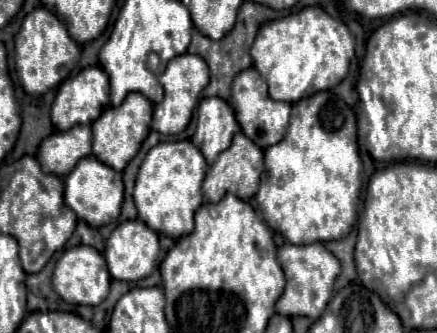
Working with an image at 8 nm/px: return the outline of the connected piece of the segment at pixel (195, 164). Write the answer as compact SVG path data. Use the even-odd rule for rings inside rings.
M164 141L152 147L140 165L134 189L138 219L156 233L172 239L184 237L194 229L194 213L202 205L202 181L206 177L206 161L190 141Z

